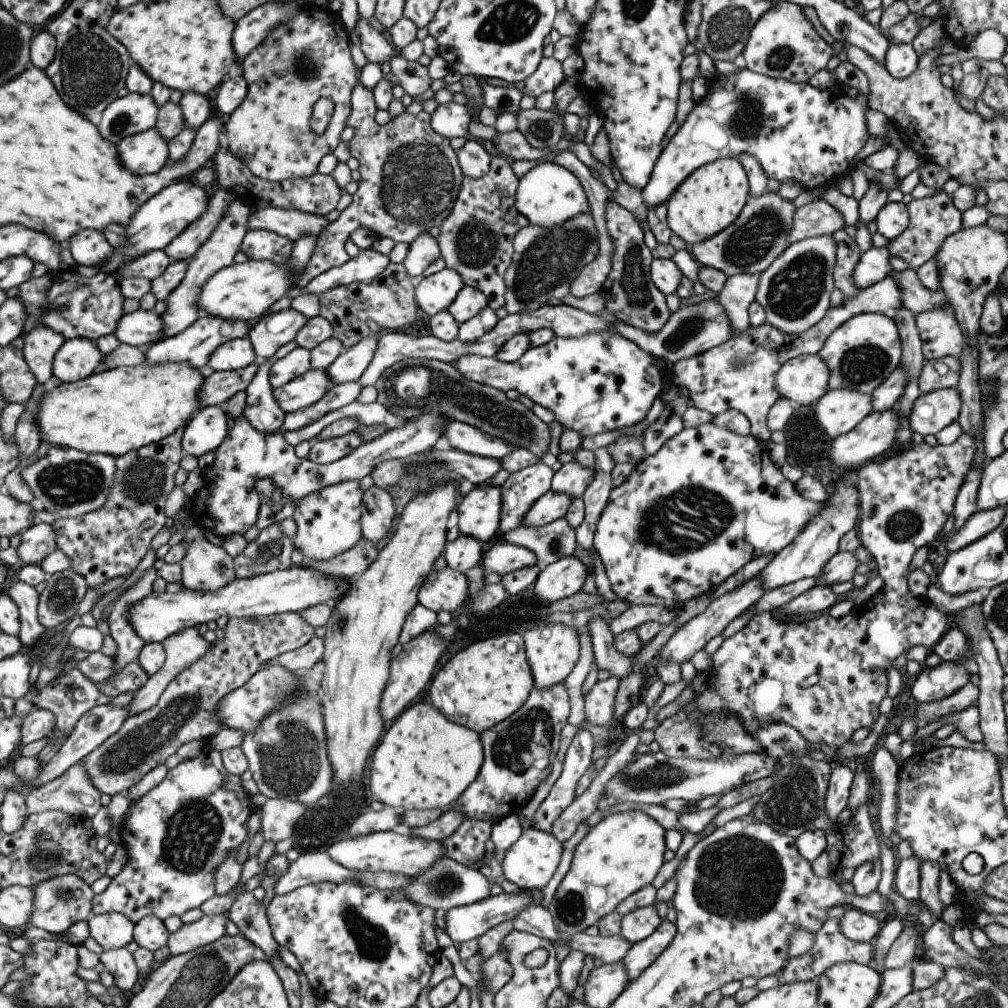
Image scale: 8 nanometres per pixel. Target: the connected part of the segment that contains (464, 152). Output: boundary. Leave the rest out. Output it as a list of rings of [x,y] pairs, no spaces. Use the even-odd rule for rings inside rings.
[[[467,137],[457,150],[456,159],[463,177],[478,179],[487,174],[492,152],[488,146],[475,138]]]

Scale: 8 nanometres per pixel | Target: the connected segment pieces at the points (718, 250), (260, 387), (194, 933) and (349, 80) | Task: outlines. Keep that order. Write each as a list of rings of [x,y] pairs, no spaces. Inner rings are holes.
[[[766,190],[761,196],[749,197],[738,217],[721,232],[688,246],[690,256],[699,266],[720,270],[726,277],[736,274],[753,274],[763,272],[787,247],[787,233],[790,231],[795,208],[791,201],[777,197],[777,193]]]
[[[271,359],[257,363],[256,375],[245,388],[245,406],[242,415],[257,432],[269,434],[280,428],[284,421],[284,412],[274,399],[272,386],[268,379]]]
[[[201,915],[199,920],[192,923],[182,923],[180,928],[168,934],[166,947],[171,955],[180,955],[197,947],[208,945],[210,942],[226,934],[227,916]]]
[[[303,2],[300,11],[286,23],[276,26],[259,46],[244,56],[240,66],[238,72],[245,79],[246,95],[222,126],[222,144],[260,179],[279,182],[311,176],[321,157],[333,152],[339,144],[339,134],[347,126],[350,113],[350,94],[355,83],[359,83],[359,73],[351,60],[348,32],[337,12]],[[321,97],[332,100],[333,110],[323,134],[315,135],[309,128],[309,121],[313,105]]]

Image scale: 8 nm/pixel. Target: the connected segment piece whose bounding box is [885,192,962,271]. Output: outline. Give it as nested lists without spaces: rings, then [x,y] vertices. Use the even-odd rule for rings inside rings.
[[[939,192],[931,197],[912,199],[906,204],[908,210],[908,226],[895,238],[887,241],[885,248],[890,256],[899,256],[914,271],[924,262],[934,258],[939,245],[950,234],[957,232],[961,226],[961,213],[951,203],[951,196]]]

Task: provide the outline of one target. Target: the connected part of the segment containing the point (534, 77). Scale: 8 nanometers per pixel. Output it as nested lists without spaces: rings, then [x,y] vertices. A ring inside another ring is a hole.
[[[542,57],[537,68],[523,81],[522,94],[539,96],[542,92],[552,92],[564,80],[561,63],[555,58]]]

